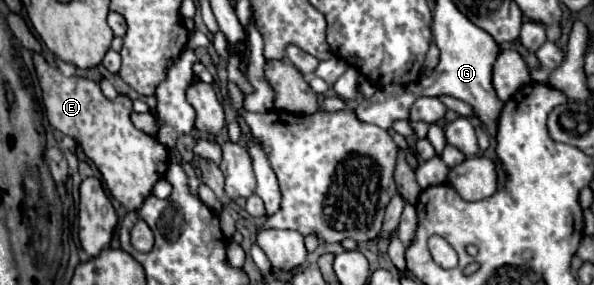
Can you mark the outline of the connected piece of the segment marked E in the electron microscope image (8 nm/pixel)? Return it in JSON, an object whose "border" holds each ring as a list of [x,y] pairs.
{"border":[[[34,53],[34,65],[50,125],[80,143],[86,157],[92,159],[102,173],[112,197],[120,201],[126,211],[138,211],[154,183],[162,179],[168,169],[168,149],[132,125],[132,101],[128,97],[118,95],[116,101],[108,101],[94,81],[64,77],[56,67],[50,67],[40,53]]]}

